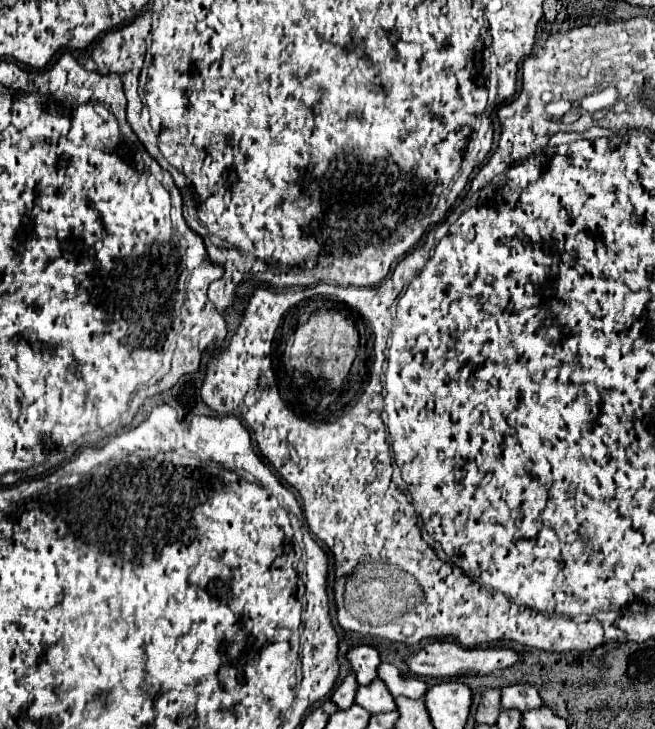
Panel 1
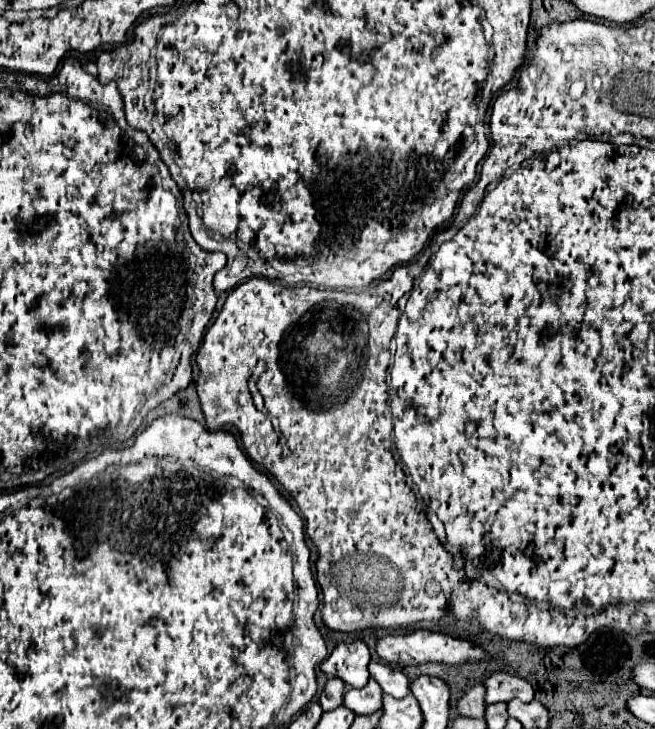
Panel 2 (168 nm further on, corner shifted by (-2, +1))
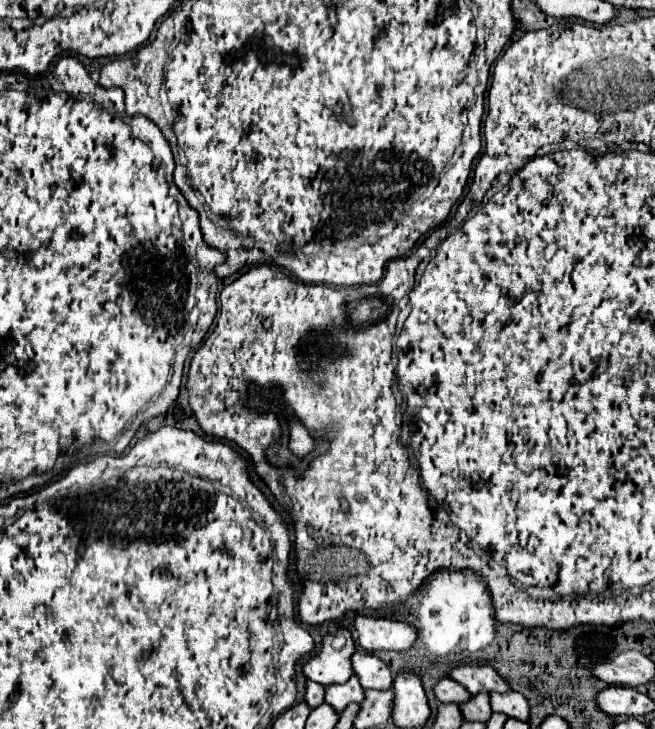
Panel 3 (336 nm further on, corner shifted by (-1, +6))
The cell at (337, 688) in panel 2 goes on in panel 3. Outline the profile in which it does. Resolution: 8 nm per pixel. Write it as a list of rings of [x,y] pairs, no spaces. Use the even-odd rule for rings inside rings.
[[[311,680],[305,682],[305,702],[309,708],[317,708],[323,704],[323,694],[325,694],[325,688],[321,684],[315,684]]]

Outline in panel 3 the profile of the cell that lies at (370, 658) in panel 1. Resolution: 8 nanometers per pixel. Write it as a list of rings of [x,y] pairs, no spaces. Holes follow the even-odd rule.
[[[333,634],[323,636],[323,646],[303,664],[305,678],[329,686],[329,684],[343,684],[347,678],[353,676],[351,670],[351,656],[355,652],[353,640],[347,634],[347,640],[341,648],[333,648]]]

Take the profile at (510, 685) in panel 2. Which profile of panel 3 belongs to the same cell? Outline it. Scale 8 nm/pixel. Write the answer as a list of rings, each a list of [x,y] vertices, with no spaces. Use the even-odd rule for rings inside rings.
[[[459,666],[447,672],[447,678],[461,684],[471,696],[479,692],[507,692],[509,684],[491,666]]]

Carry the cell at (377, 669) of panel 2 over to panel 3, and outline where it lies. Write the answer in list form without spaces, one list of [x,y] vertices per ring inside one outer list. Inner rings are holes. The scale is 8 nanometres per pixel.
[[[355,652],[351,656],[351,666],[353,666],[353,674],[359,678],[359,684],[365,690],[367,688],[389,690],[393,684],[393,676],[391,676],[387,664],[373,654]]]

